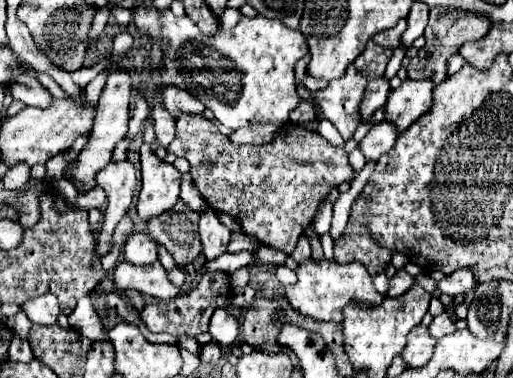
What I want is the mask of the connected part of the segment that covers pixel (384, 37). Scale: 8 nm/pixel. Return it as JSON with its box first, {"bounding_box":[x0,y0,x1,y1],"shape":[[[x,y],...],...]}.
{"bounding_box":[373,21,405,49],"shape":[[[399,21],[399,25],[395,25],[395,27],[391,27],[391,29],[385,29],[385,31],[379,33],[379,35],[375,33],[373,41],[379,43],[379,45],[387,45],[389,49],[395,49],[397,43],[401,41],[403,31],[405,31],[405,21]]]}

